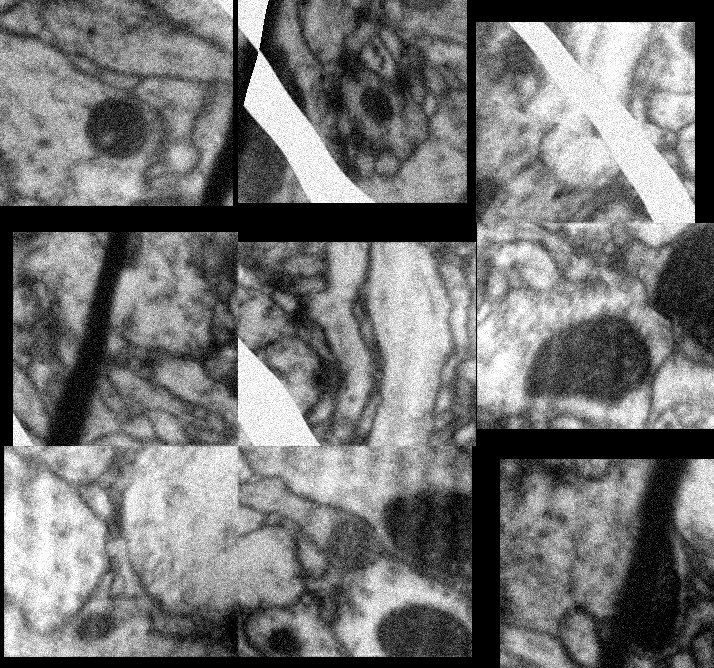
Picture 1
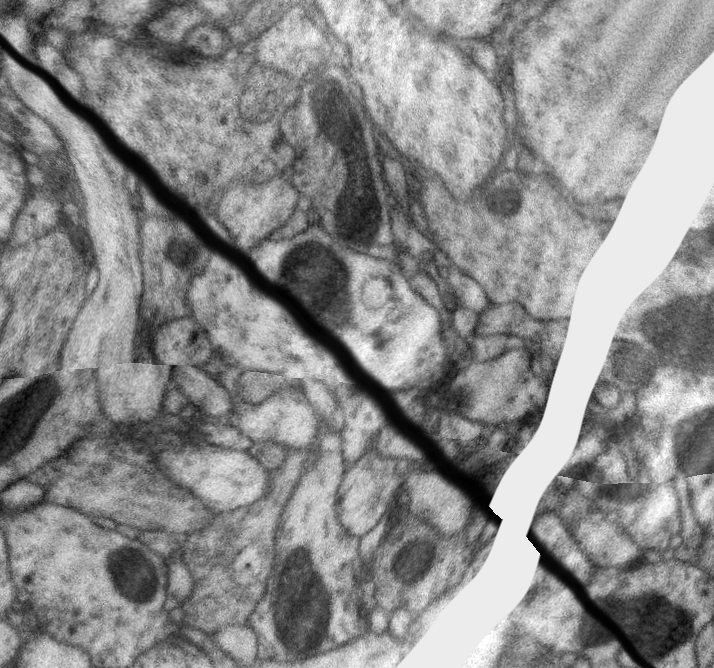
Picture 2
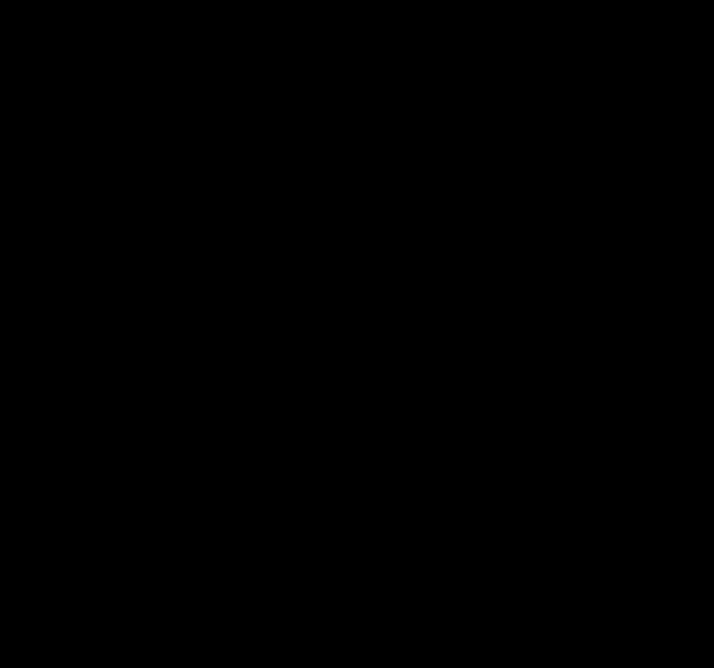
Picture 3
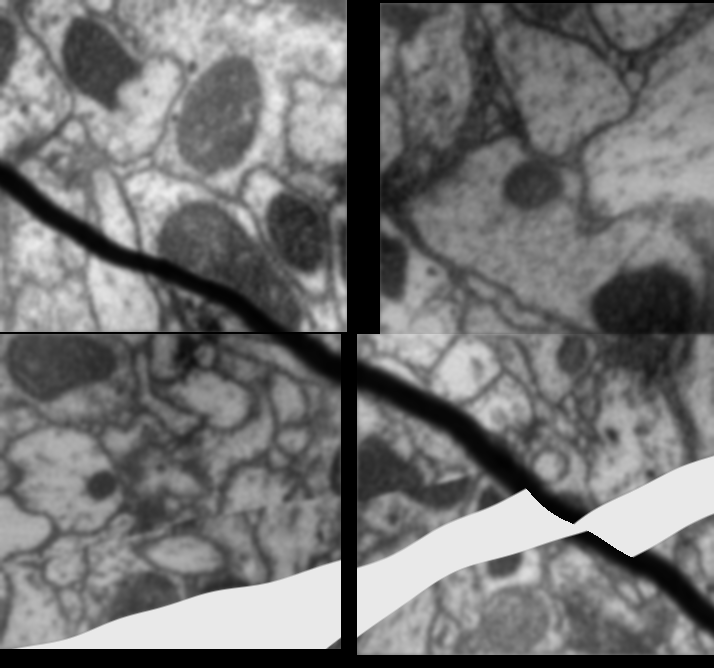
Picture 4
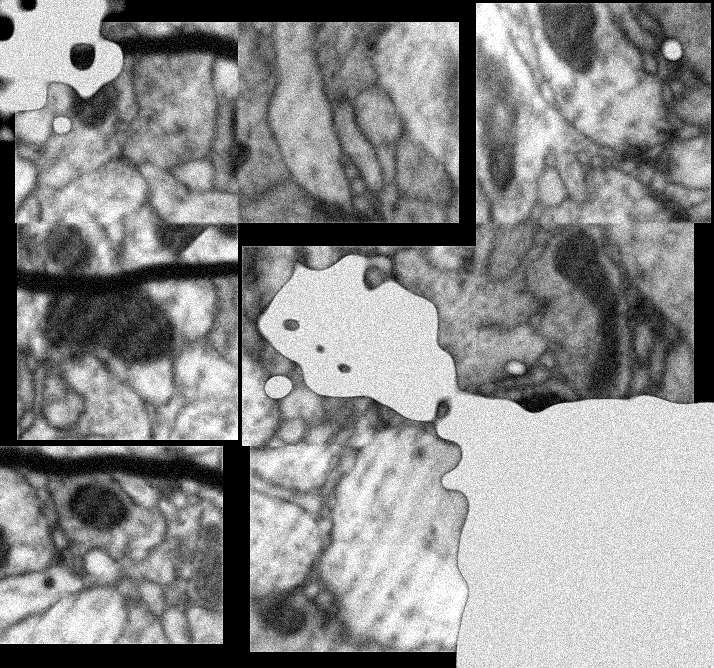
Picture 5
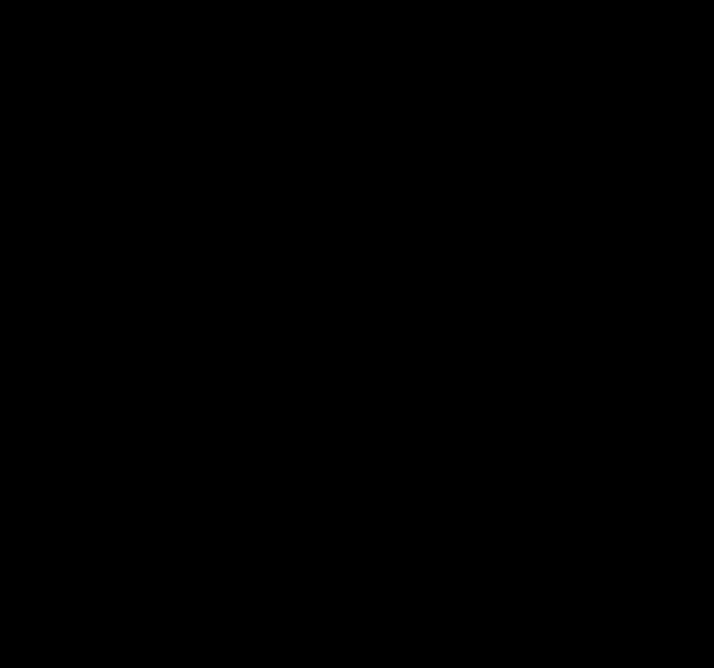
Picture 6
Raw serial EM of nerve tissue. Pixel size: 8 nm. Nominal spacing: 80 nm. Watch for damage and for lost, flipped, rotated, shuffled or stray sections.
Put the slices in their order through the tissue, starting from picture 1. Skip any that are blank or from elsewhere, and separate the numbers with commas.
1, 2, 5, 4

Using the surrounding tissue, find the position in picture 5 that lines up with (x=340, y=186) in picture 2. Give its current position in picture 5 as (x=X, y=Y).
(x=589, y=344)

